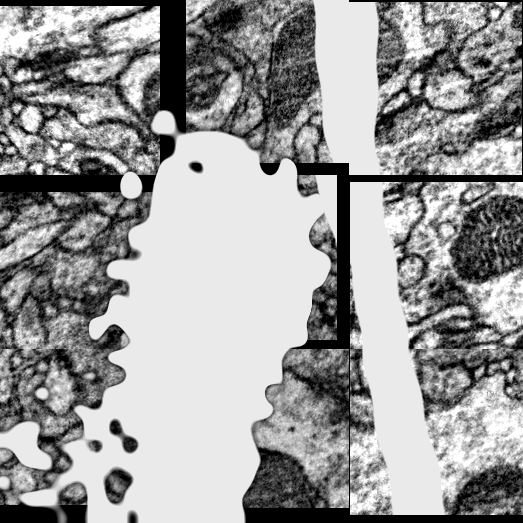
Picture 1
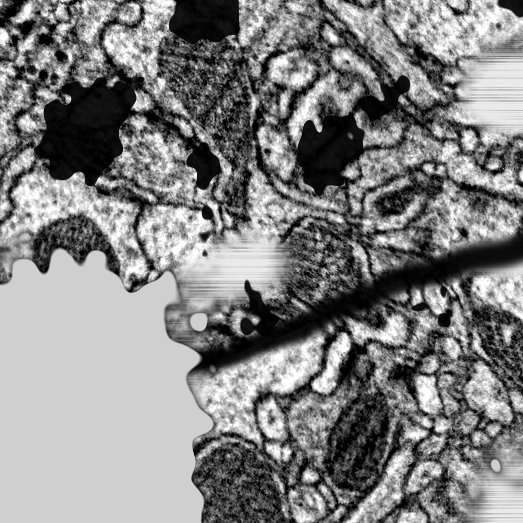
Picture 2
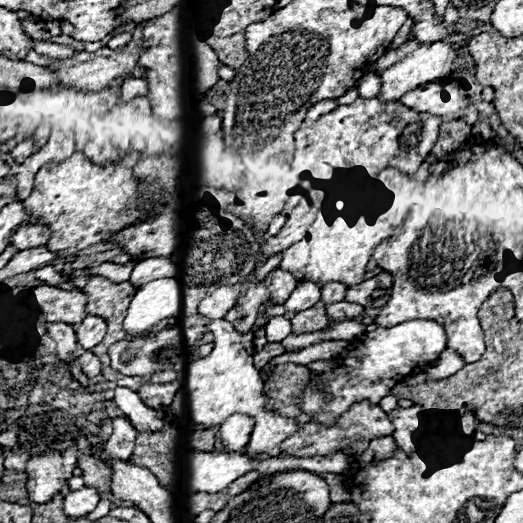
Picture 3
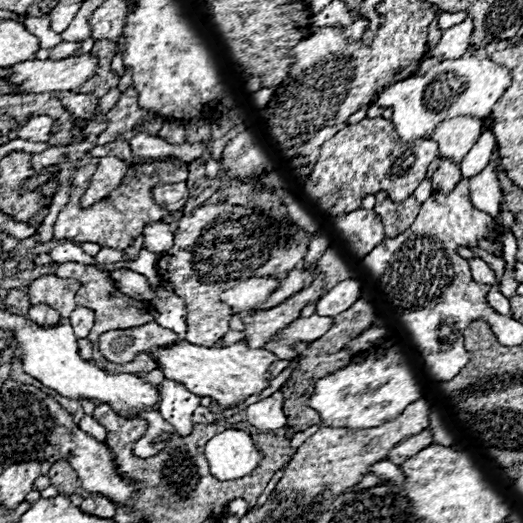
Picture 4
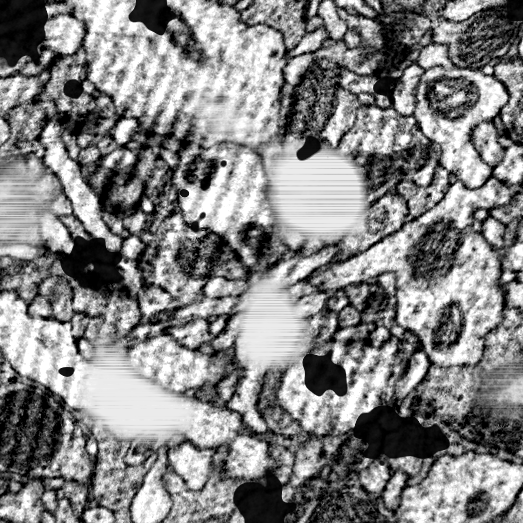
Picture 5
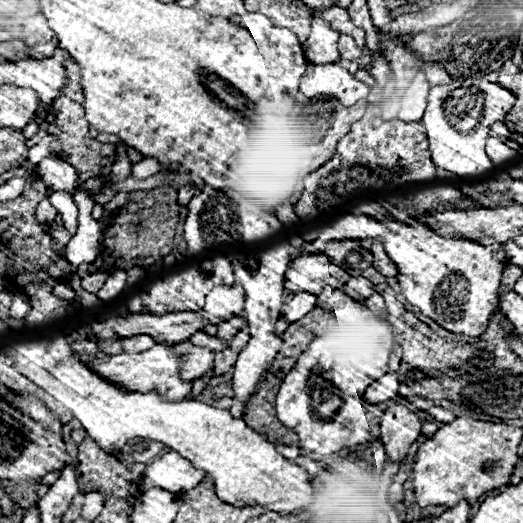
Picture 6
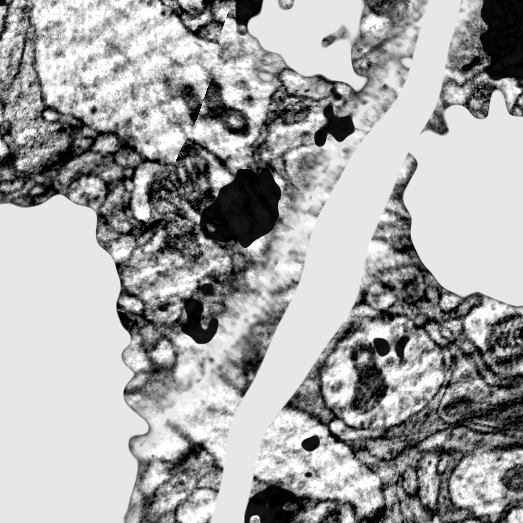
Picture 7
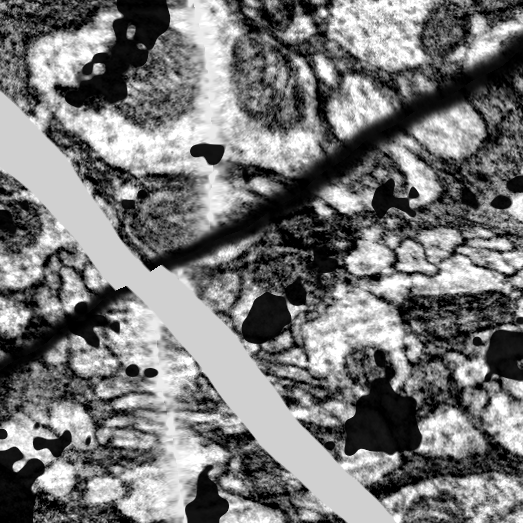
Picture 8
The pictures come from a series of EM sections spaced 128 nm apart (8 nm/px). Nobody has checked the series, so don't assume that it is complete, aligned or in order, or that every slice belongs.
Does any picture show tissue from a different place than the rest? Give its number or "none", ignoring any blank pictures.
8

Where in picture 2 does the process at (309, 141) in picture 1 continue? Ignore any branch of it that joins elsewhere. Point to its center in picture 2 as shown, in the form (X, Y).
(203, 194)

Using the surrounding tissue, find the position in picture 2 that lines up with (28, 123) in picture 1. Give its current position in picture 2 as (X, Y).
(462, 141)

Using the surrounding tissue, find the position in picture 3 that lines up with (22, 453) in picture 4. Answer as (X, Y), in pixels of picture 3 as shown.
(52, 463)

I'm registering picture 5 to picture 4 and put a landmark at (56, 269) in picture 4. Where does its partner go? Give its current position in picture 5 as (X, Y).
(48, 267)

